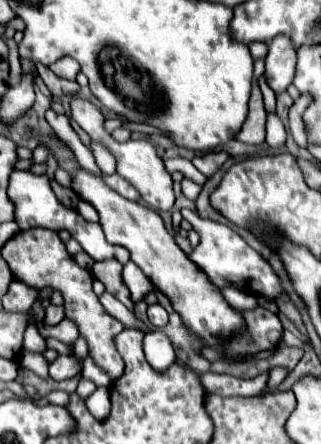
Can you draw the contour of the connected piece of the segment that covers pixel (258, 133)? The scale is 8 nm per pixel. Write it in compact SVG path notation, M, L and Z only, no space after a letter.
M252 81L252 97L250 97L250 111L248 117L240 129L240 133L236 133L234 139L242 141L242 143L250 143L250 145L262 145L266 139L266 131L264 131L264 123L266 123L266 111L264 111L264 101L262 101L262 93L258 89L258 81Z

